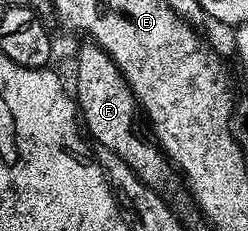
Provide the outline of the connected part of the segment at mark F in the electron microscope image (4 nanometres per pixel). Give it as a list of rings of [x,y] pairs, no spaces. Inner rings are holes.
[[[91,39],[83,43],[85,45],[76,53],[74,100],[87,136],[97,146],[114,151],[114,154],[134,171],[142,183],[148,184],[161,195],[169,195],[168,193],[175,191],[176,181],[178,185],[176,166],[169,161],[163,149],[151,136],[143,137],[140,133],[132,133],[132,128],[136,125],[136,113],[138,117],[136,96],[132,94],[132,89],[126,83],[122,71],[116,66],[114,59],[110,59],[108,52]]]

